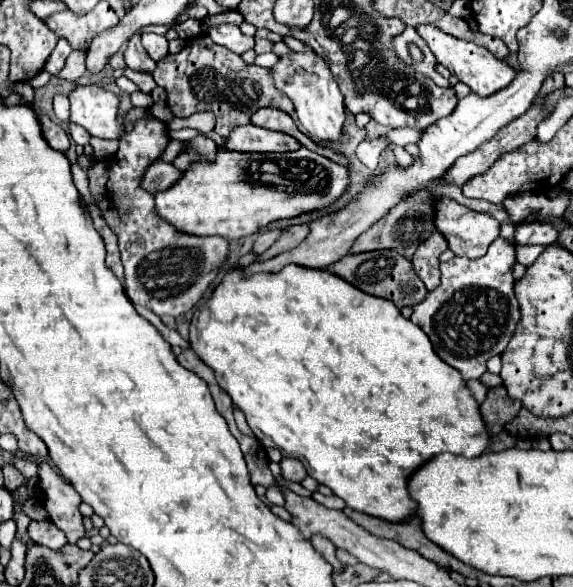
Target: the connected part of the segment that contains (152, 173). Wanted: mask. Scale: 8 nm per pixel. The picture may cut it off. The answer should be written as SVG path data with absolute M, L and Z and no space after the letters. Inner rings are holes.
M156 161L154 165L148 167L144 179L142 179L142 187L150 193L158 193L158 191L166 191L170 189L178 179L182 177L182 173L172 165L172 163L164 163L164 161Z

